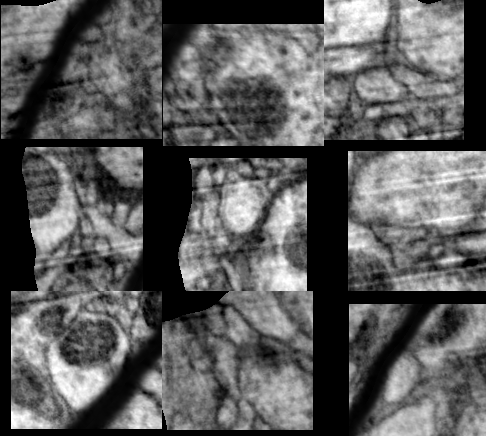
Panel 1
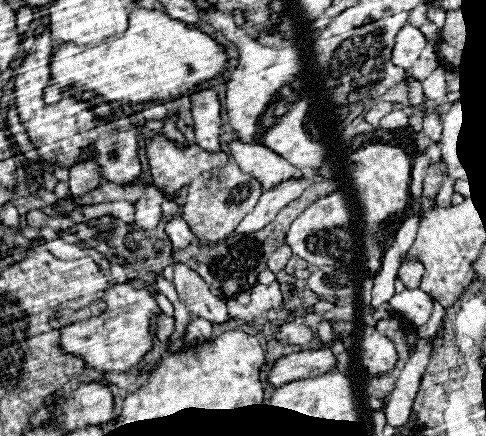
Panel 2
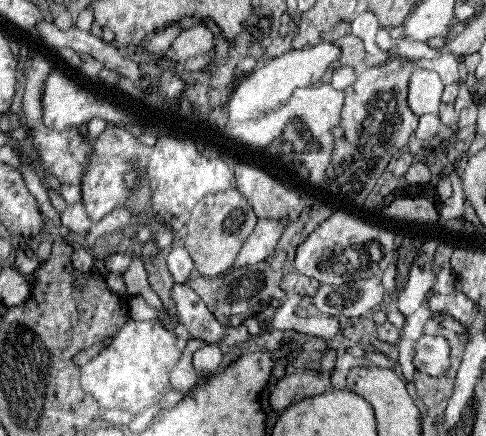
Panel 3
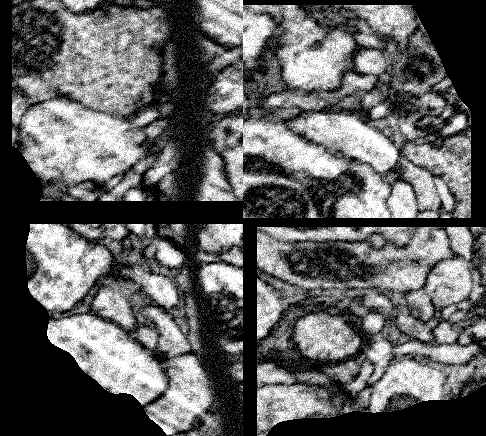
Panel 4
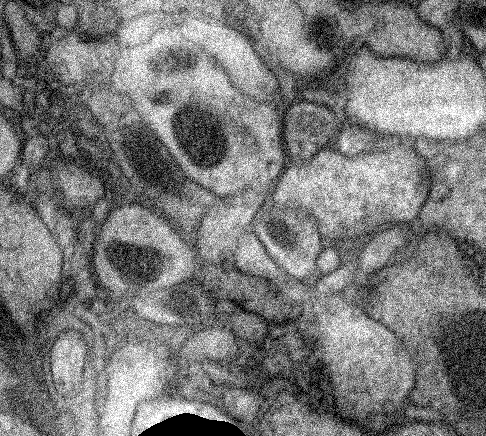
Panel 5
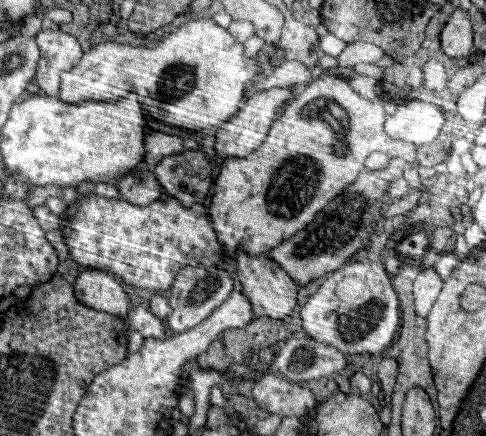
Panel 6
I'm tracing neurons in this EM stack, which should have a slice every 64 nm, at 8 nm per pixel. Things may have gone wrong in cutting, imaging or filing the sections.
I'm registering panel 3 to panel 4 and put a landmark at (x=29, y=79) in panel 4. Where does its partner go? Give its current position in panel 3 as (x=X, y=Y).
(x=59, y=374)

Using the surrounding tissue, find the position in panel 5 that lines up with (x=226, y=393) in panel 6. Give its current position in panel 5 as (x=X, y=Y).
(x=260, y=342)

